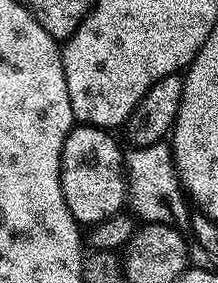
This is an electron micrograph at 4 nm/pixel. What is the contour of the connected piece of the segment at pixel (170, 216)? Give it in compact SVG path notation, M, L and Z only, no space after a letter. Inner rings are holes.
M167 141L146 144L145 146L132 146L125 149L124 172L128 179L126 202L131 213L141 223L187 223L190 206L186 201L185 191L180 185L176 164L172 161L172 147Z

